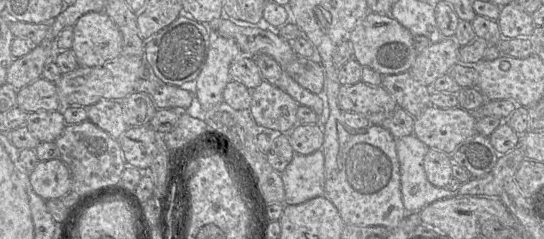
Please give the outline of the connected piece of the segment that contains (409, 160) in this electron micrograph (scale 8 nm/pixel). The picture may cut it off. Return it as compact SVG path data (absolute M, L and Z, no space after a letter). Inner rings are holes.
M414 134L396 138L400 166L401 194L407 213L420 212L427 205L455 196L455 193L431 184L425 174L424 157L429 148Z

